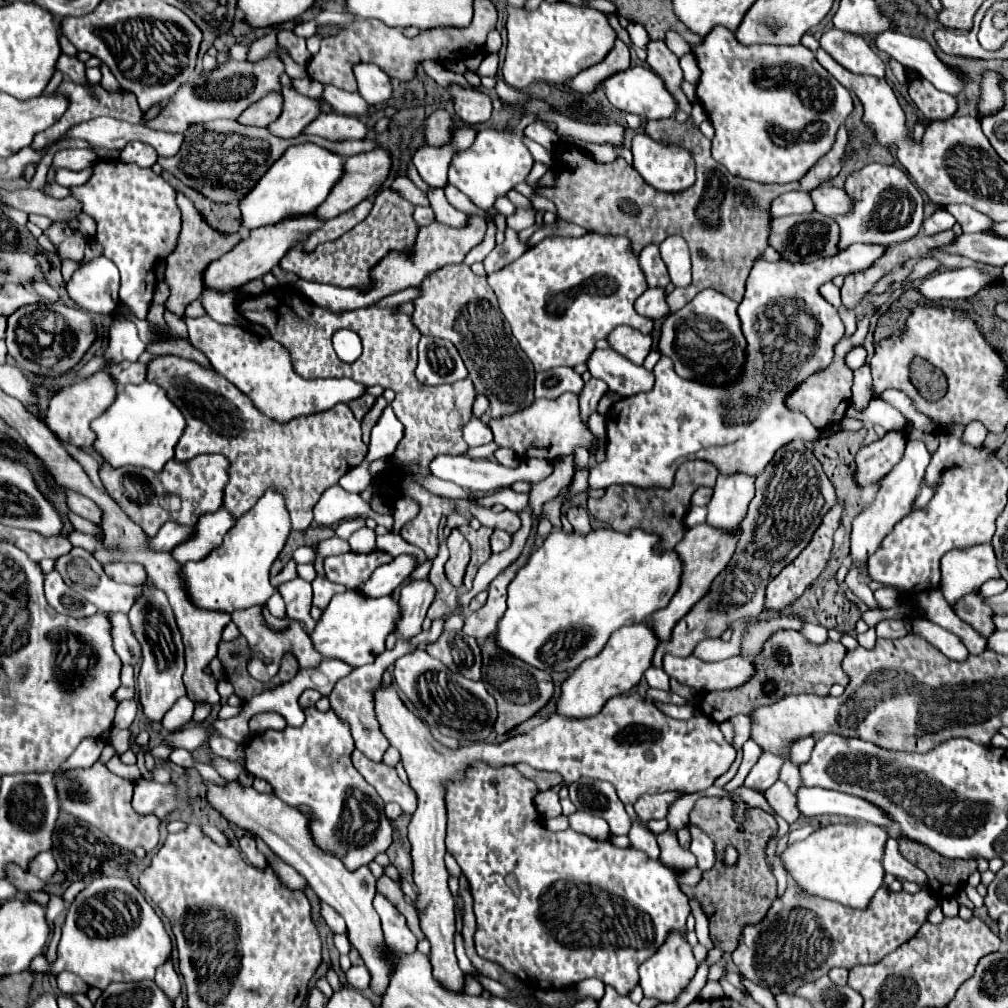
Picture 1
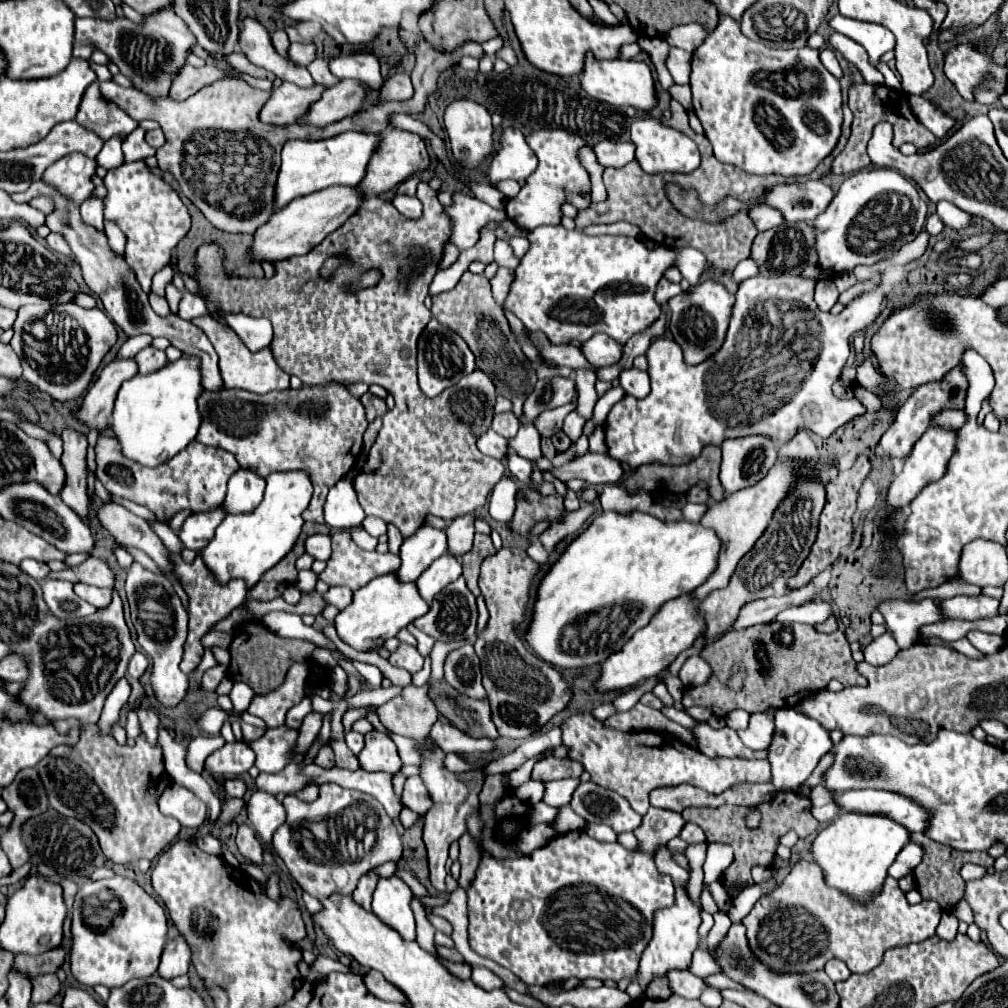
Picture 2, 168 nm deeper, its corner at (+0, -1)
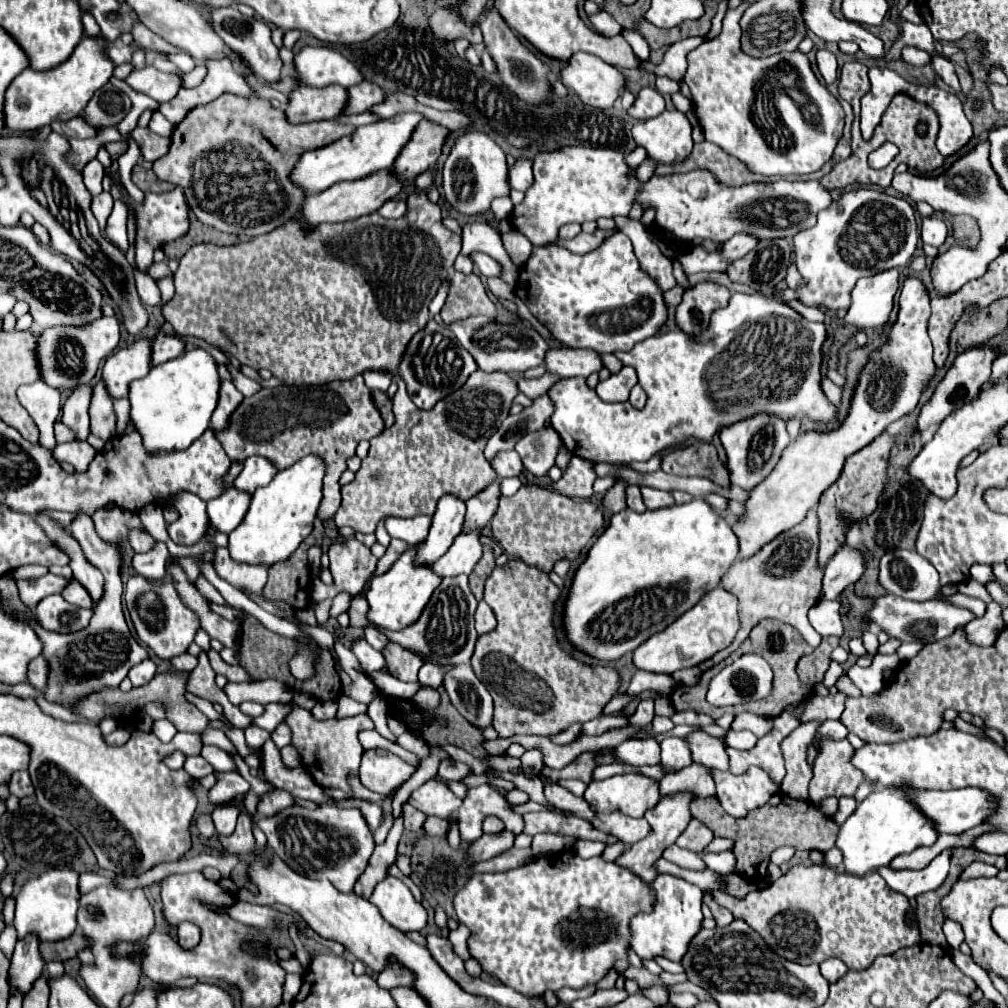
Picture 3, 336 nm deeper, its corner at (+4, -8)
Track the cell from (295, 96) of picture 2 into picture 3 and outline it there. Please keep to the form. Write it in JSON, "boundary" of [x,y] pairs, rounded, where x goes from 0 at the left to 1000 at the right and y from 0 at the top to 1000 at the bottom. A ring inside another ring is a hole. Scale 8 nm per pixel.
{"boundary":[[[297,84],[287,92],[287,102],[283,106],[283,114],[293,124],[316,120],[316,118],[330,118],[342,106],[344,92],[338,84],[326,86],[307,86]]]}

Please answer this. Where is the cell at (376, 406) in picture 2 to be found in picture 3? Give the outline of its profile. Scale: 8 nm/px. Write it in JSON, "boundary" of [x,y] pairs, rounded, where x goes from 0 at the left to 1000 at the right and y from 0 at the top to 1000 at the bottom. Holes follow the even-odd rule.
{"boundary":[[[370,388],[370,400],[374,402],[376,410],[378,410],[378,416],[384,418],[386,416],[386,422],[390,420],[390,410],[388,410],[388,398],[384,394],[384,390],[378,390],[378,388]]]}

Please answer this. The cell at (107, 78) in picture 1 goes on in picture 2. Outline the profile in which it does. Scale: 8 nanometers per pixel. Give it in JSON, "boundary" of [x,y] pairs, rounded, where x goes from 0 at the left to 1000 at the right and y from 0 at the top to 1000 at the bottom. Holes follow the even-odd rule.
{"boundary":[[[414,40],[412,56],[414,65],[408,71],[408,79],[412,85],[412,95],[402,101],[376,101],[368,103],[362,109],[330,121],[322,127],[314,127],[309,123],[289,123],[289,125],[273,125],[261,123],[257,119],[257,111],[267,99],[269,91],[261,91],[249,87],[245,81],[235,77],[219,77],[195,93],[188,95],[182,101],[174,101],[170,95],[152,97],[142,93],[140,89],[120,87],[114,81],[98,81],[98,89],[104,99],[116,103],[122,111],[126,111],[132,119],[156,119],[164,131],[166,141],[156,149],[156,163],[160,169],[170,171],[182,194],[186,194],[201,214],[221,230],[243,230],[253,232],[257,224],[261,224],[271,210],[273,204],[273,181],[277,171],[277,153],[279,145],[289,137],[303,139],[322,139],[342,129],[382,129],[384,115],[390,111],[400,113],[416,113],[422,107],[424,95],[434,87],[434,75],[441,71],[447,63],[453,63],[459,56],[477,58],[479,48],[473,42],[461,42],[451,52],[430,50],[422,40]]]}

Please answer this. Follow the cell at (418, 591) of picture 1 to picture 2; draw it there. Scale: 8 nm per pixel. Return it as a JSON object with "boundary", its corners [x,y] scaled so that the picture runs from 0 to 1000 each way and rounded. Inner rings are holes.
{"boundary":[[[439,550],[438,554],[434,554],[414,575],[414,581],[418,585],[418,591],[428,599],[430,591],[441,583],[445,577],[453,575],[459,567],[457,562],[457,554],[449,552],[449,550]]]}

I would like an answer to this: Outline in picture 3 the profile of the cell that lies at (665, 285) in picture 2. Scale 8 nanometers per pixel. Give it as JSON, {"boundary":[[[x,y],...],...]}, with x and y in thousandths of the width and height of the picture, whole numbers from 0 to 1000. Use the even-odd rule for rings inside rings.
{"boundary":[[[608,215],[608,219],[626,237],[636,265],[656,285],[656,289],[660,291],[660,289],[668,287],[672,283],[670,275],[668,275],[668,261],[654,247],[654,243],[644,235],[642,227],[634,219],[624,219],[620,215]]]}

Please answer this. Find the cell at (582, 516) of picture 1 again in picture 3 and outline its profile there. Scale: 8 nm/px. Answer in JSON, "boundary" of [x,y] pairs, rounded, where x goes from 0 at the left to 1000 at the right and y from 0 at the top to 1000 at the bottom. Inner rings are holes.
{"boundary":[[[568,453],[566,455],[566,463],[563,465],[563,469],[553,477],[553,479],[547,479],[547,477],[539,477],[539,479],[533,479],[541,485],[549,485],[549,487],[555,487],[563,493],[574,493],[574,495],[584,495],[588,491],[588,477],[590,477],[590,469],[586,467],[586,457],[582,455],[576,455],[576,453]]]}

